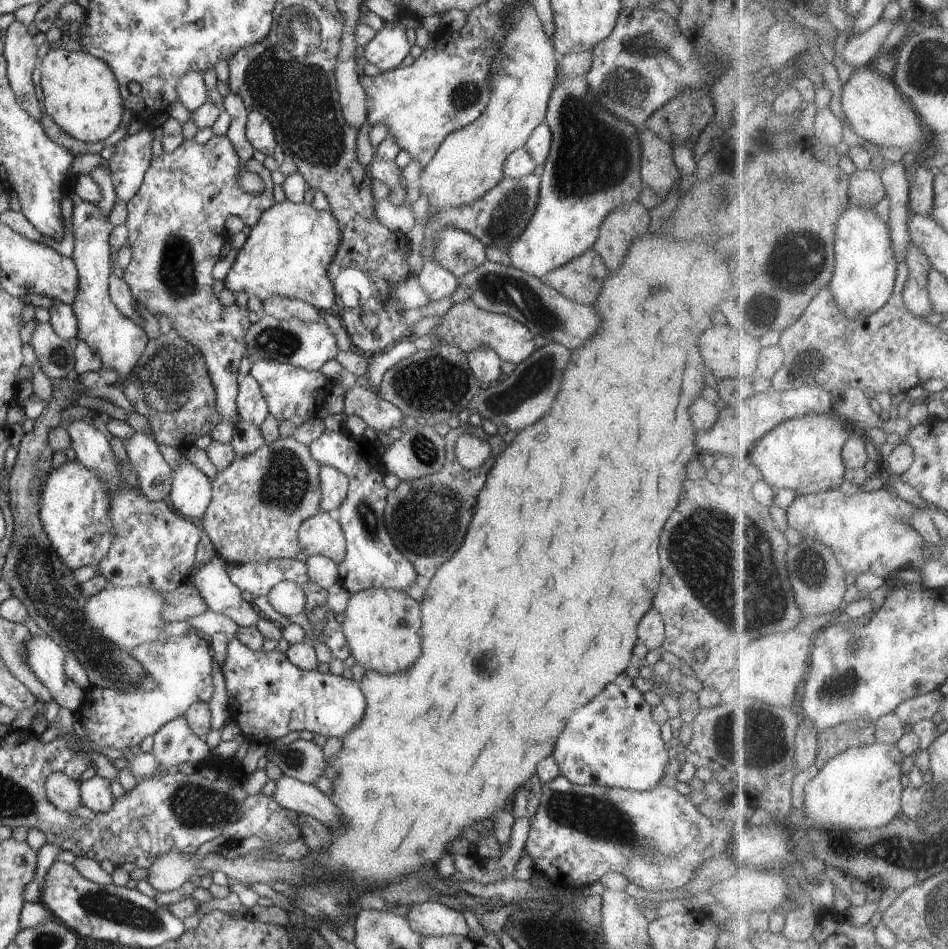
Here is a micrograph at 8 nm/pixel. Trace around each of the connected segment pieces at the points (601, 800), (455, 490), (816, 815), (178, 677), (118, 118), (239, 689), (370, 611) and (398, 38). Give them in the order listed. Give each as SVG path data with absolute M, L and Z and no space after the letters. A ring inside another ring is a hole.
M560 774L551 781L543 783L543 793L540 799L540 804L538 805L536 814L531 818L531 829L523 848L523 854L528 854L530 858L533 858L532 862L536 872L540 873L545 879L562 890L579 892L584 887L592 885L607 872L623 874L628 879L632 889L647 894L662 892L662 890L664 890L664 892L676 890L676 888L686 886L687 883L694 882L697 868L700 863L703 863L706 859L711 859L712 857L728 853L729 840L731 839L732 834L736 834L740 831L746 833L749 829L749 824L743 817L738 820L734 827L729 827L727 824L718 822L716 818L713 819L700 813L697 807L698 806L690 801L688 796L681 795L674 787L658 786L649 791L633 791L630 789L603 787L600 785L575 785Z
M460 424L458 428L451 429L446 434L445 448L447 456L440 472L428 474L424 478L402 480L394 490L389 490L384 514L384 524L392 543L414 566L418 575L431 579L438 566L444 564L448 558L452 558L454 552L460 548L464 534L468 530L468 522L476 508L476 496L484 486L486 474L490 472L500 450L504 448L504 440L489 426ZM466 432L486 440L492 448L488 460L474 470L462 468L454 456L454 442Z
M878 741L873 745L852 747L832 759L804 788L804 816L814 825L841 829L875 829L890 824L902 812L904 794L904 751L898 746Z
M192 629L186 635L171 637L164 642L144 644L129 654L156 680L156 686L152 689L130 686L126 690L118 690L90 684L84 689L84 704L77 717L86 730L84 740L91 740L98 748L122 751L140 745L144 738L156 734L168 722L185 716L194 702L210 702L214 695L214 662L210 644L200 631Z
M52 50L42 60L42 91L44 91L44 109L60 130L70 135L73 139L85 143L97 143L107 139L113 134L122 122L124 103L120 95L120 88L112 70L98 58L87 54L66 50Z
M229 637L226 657L222 662L224 662L221 668L228 696L229 718L238 724L240 732L247 737L249 743L268 745L292 731L301 733L303 730L323 735L327 739L344 738L364 716L366 700L360 684L331 673L322 674L317 669L300 670L288 660L285 653L277 649L272 652L252 651L238 638Z
M372 586L350 594L341 626L354 660L367 670L383 674L397 674L410 668L422 652L418 634L420 614L420 603L408 594L392 588Z
M400 20L386 21L384 28L362 48L362 55L381 71L390 71L400 67L411 50L406 31Z

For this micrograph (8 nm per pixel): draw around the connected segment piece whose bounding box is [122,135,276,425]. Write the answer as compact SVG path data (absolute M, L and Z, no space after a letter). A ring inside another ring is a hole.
M213 135L206 144L196 144L192 139L184 140L171 154L163 152L159 158L152 158L143 184L127 203L125 226L129 233L127 242L132 249L132 260L124 268L122 280L130 288L134 307L137 310L138 306L144 306L152 315L166 316L172 323L172 330L203 355L216 392L218 412L223 420L235 425L241 420L236 403L239 392L237 375L245 352L243 339L252 323L248 309L236 304L228 308L220 304L218 294L213 290L215 279L212 270L221 260L223 245L230 240L225 228L227 219L233 215L240 218L245 226L254 227L260 216L276 203L274 186L271 172L263 164L254 158L246 163L240 161L231 141L225 135ZM244 169L254 172L263 181L260 194L250 195L239 188L237 178Z

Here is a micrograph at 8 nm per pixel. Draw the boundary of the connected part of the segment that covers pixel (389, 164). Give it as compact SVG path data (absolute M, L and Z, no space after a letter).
M375 154L368 166L372 180L382 182L391 193L386 199L394 205L402 205L407 200L407 188L402 184L401 171L394 161L379 160Z

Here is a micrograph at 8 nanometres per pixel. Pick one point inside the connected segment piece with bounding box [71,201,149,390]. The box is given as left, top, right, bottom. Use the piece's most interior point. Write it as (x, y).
(118, 342)

